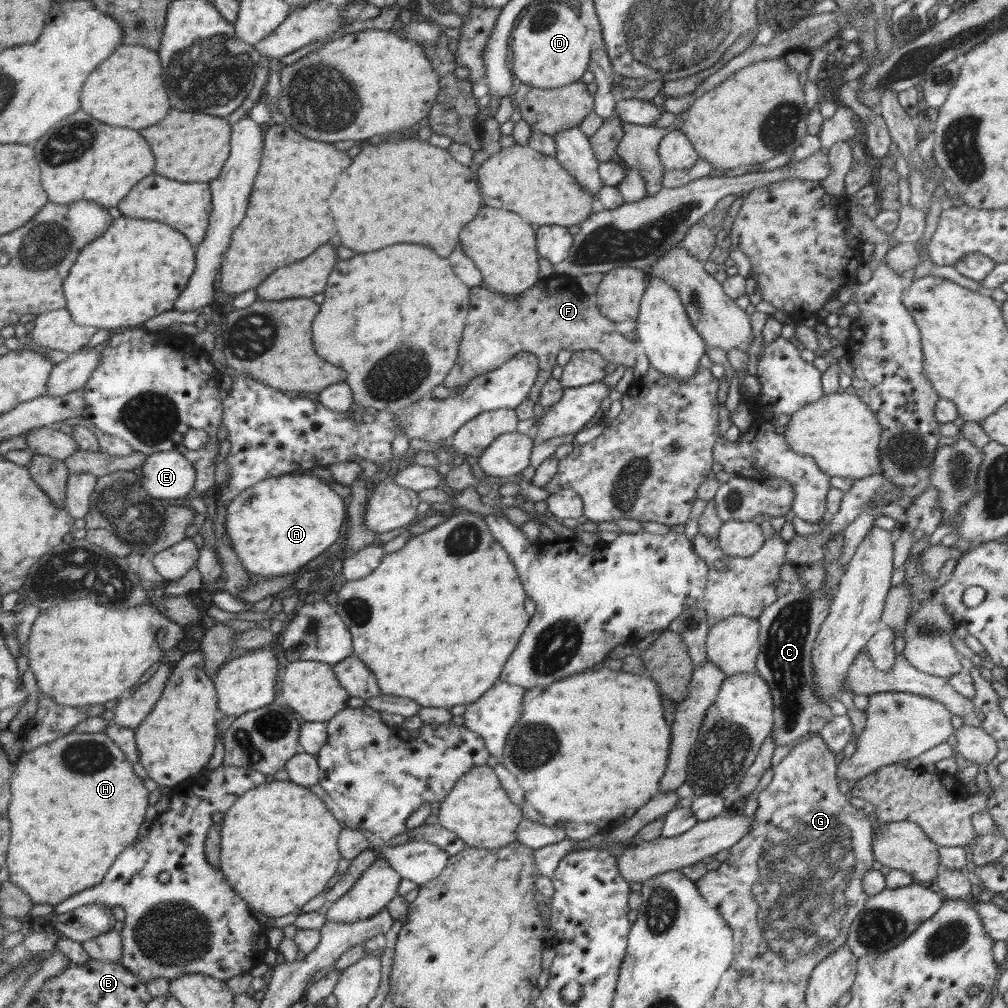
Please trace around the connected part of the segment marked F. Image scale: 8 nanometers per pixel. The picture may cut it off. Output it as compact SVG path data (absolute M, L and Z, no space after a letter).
M567 275L539 278L534 286L514 300L476 286L472 288L470 312L466 316L458 358L443 385L448 390L465 388L472 378L498 368L518 352L528 351L536 355L538 360L538 376L528 400L535 402L538 407L541 389L557 365L556 356L560 350L598 351L607 362L626 367L634 366L640 351L636 341L618 332L615 323L600 314L594 298L579 288L576 279Z

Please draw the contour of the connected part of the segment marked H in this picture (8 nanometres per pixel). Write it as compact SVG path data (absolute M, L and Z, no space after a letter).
M72 732L22 754L12 766L10 778L12 800L8 820L12 824L12 840L6 865L11 884L24 890L34 905L57 905L78 892L100 885L118 854L136 840L140 826L146 821L148 790L142 780L105 732Z

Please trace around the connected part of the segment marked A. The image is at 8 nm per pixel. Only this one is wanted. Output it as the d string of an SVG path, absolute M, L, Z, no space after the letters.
M276 475L243 490L226 506L223 524L244 568L263 579L292 574L332 546L342 532L347 505L320 477Z

